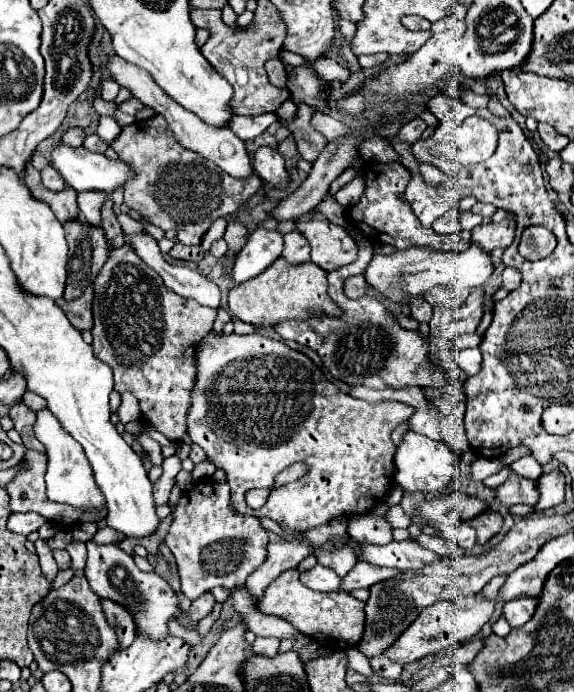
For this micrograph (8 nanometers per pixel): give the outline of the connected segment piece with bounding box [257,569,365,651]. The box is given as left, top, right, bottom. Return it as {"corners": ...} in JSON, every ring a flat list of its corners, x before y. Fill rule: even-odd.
{"corners":[[289,569,283,575,279,575,265,591,265,597,259,601,257,609,265,615,277,615,283,617,287,623,291,623,297,631,317,641,327,651,343,651,349,647,355,647,363,635,365,625,365,603,355,599,351,593,319,593,309,587,305,587,299,581,299,571]]}

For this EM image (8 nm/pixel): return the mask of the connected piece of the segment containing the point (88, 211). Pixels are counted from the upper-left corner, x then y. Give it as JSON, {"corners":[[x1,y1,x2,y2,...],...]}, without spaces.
{"corners":[[85,191,85,193,79,193,79,197,77,197,79,211,83,213,83,217,89,223,101,225,101,207,103,207,103,203,107,199,109,199,109,195,103,193,103,191]]}

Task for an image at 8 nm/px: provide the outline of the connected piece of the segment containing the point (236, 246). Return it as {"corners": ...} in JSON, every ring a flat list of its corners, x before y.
{"corners":[[229,221,227,233,225,233,225,241,227,241,227,245,229,245,229,255,231,255,231,251,239,251,239,249,243,247,245,235,247,235,247,229,245,229,241,223]]}

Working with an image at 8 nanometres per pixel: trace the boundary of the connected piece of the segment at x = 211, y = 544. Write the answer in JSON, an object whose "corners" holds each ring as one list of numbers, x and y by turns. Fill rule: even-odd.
{"corners":[[201,479,191,491,181,495,165,545,179,557,181,591,193,601,217,585,227,589,241,587,267,555,267,531,257,517,239,515,231,507,227,483]]}

